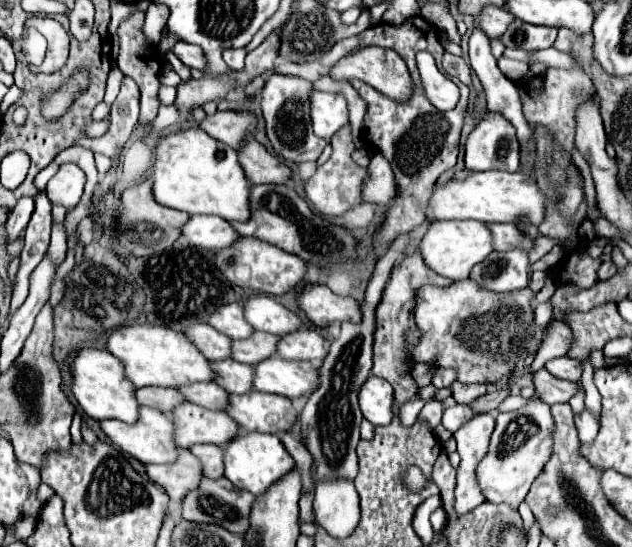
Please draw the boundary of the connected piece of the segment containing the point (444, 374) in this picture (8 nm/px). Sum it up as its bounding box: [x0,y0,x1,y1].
[432,369,456,389]

